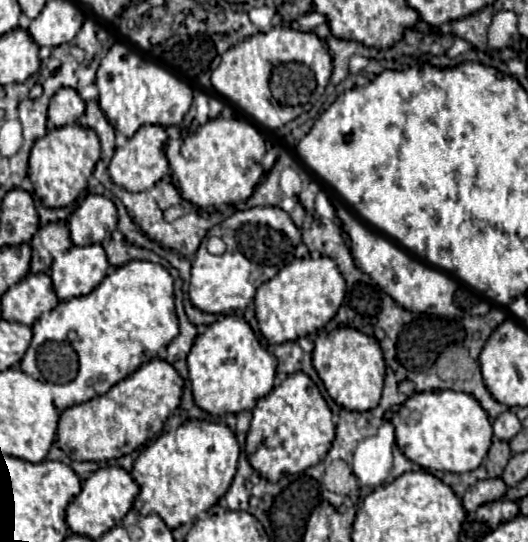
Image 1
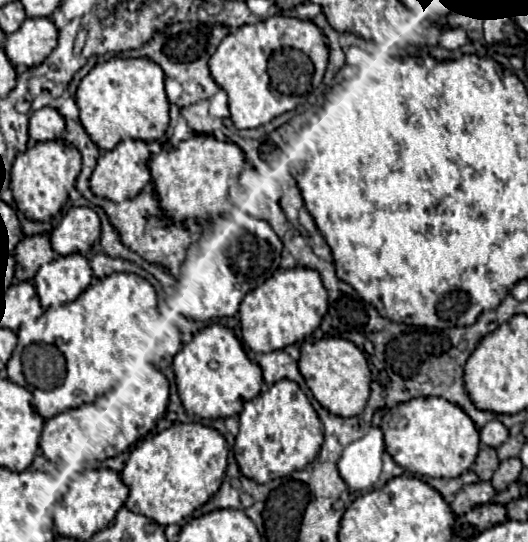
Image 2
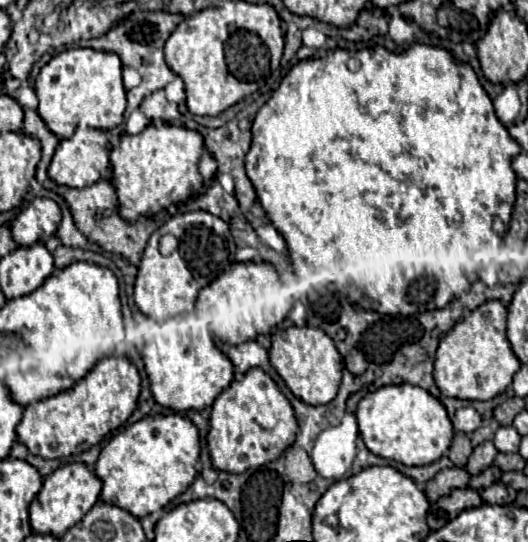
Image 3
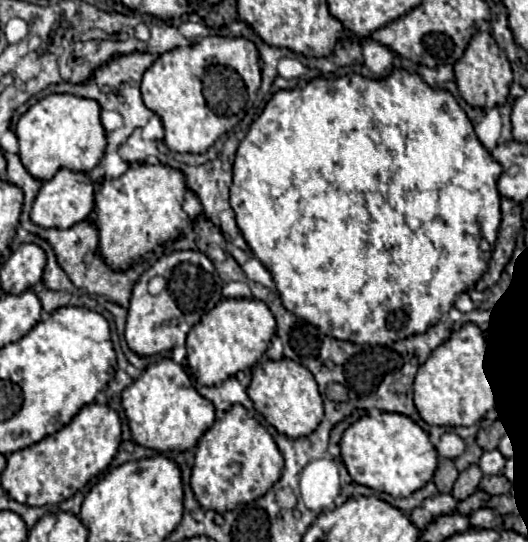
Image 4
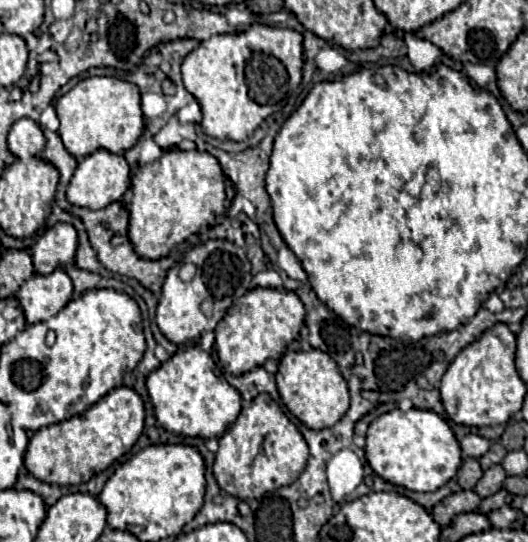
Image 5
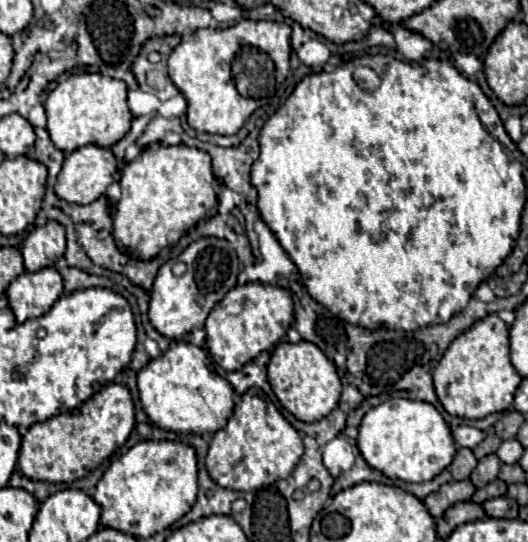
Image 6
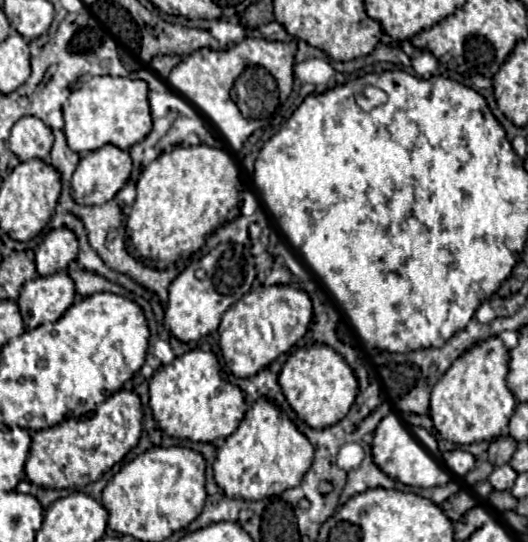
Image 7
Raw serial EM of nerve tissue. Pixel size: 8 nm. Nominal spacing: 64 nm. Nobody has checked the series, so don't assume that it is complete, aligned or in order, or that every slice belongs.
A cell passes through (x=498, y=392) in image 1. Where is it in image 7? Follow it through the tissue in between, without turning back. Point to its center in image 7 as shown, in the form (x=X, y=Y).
(x=470, y=404)

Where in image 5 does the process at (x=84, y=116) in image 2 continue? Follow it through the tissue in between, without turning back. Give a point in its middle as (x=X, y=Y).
(x=101, y=113)

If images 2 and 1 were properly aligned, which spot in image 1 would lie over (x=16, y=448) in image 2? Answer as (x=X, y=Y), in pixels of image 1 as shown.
(x=30, y=443)

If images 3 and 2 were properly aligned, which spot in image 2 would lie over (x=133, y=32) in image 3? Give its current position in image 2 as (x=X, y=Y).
(x=176, y=47)

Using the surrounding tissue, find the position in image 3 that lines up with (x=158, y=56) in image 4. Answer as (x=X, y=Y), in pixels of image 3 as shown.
(x=181, y=20)

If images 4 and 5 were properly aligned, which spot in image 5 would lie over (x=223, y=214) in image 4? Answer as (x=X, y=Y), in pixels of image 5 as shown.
(x=259, y=200)

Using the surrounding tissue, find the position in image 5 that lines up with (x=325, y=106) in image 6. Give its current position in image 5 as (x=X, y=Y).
(x=337, y=116)

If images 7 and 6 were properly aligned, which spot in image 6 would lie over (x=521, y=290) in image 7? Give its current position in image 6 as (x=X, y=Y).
(x=517, y=273)

